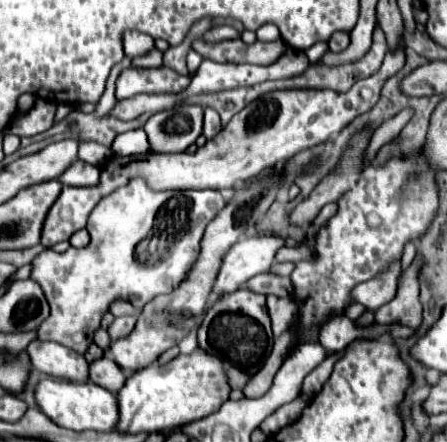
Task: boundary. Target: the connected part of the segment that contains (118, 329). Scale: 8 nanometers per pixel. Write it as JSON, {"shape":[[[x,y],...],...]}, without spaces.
{"shape":[[[120,316],[120,318],[114,318],[114,322],[108,328],[110,338],[124,338],[126,334],[130,334],[130,330],[136,326],[136,320],[138,320],[136,316]]]}

